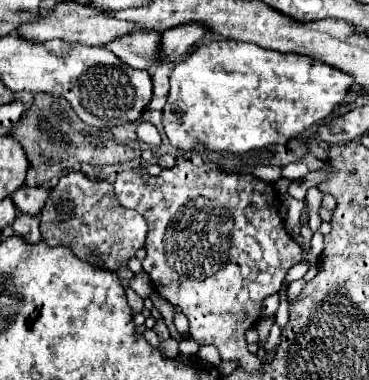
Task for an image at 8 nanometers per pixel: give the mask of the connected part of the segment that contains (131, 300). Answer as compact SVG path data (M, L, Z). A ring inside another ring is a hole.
M126 288L126 300L128 300L128 306L132 308L132 314L142 312L142 308L144 308L144 300L142 300L132 288Z

